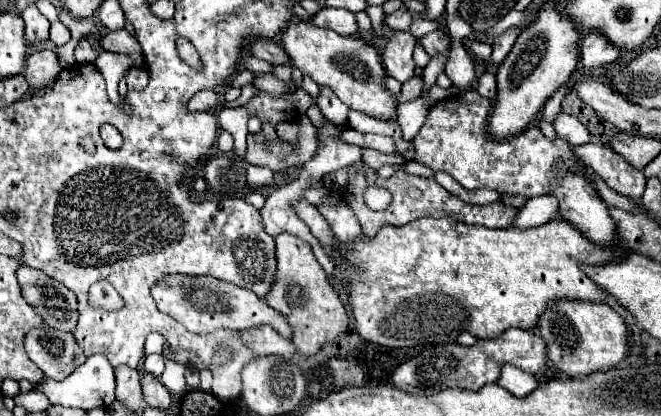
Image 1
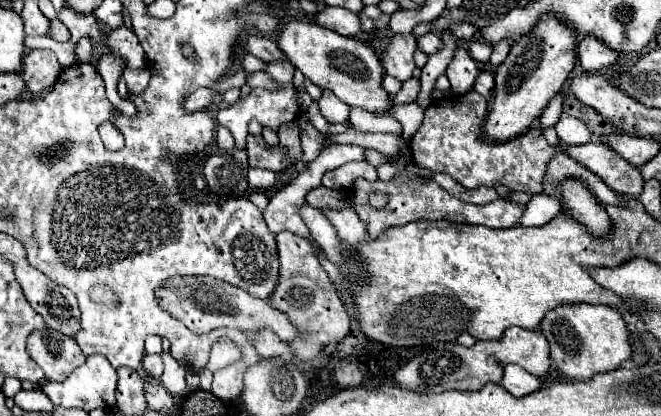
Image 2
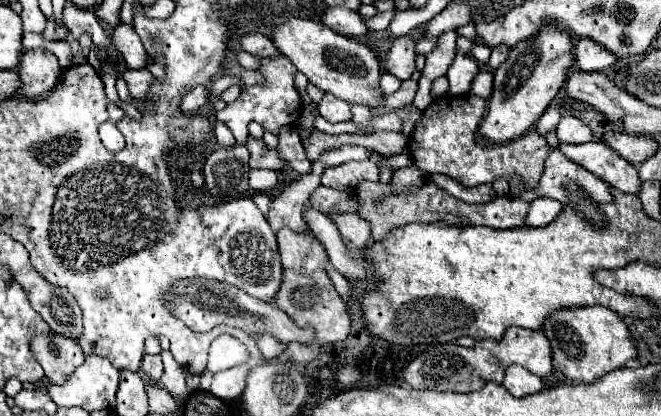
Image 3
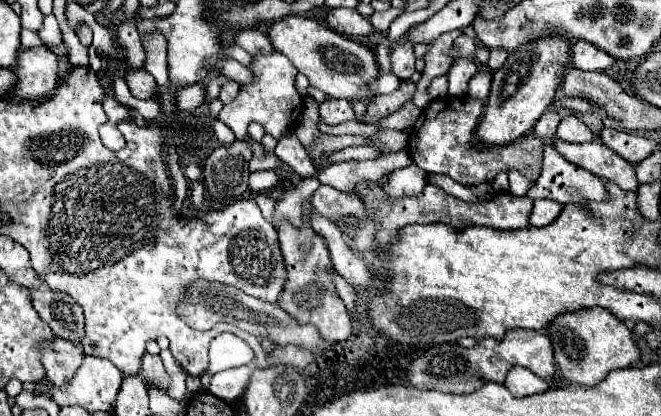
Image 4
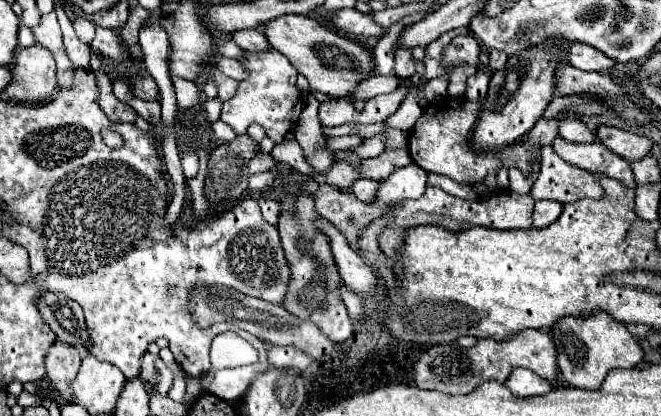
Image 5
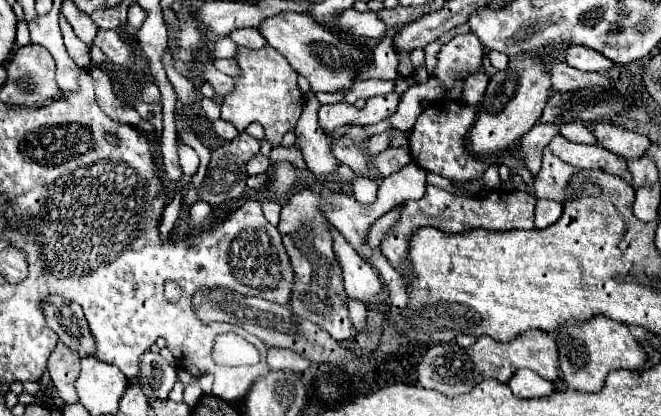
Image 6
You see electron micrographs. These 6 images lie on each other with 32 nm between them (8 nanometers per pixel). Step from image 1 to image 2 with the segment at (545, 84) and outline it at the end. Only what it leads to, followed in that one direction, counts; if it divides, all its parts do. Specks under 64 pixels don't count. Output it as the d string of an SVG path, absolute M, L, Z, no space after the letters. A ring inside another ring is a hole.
M554 12L540 16L532 32L512 44L508 58L496 70L496 94L486 116L484 134L490 140L504 142L524 134L542 114L546 104L558 94L576 64L576 32L560 22Z

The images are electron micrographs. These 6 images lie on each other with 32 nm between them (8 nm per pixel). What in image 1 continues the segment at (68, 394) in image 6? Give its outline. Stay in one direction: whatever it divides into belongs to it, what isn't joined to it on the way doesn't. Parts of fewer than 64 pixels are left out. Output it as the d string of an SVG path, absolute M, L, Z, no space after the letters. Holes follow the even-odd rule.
M46 324L26 332L24 348L44 376L54 380L64 380L86 360L86 354L70 332L54 330Z

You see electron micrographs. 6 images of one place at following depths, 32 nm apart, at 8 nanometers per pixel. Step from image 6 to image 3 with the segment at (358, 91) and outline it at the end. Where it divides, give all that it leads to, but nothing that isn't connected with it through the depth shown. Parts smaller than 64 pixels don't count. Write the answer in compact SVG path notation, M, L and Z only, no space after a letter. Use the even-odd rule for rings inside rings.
M384 72L382 74L382 78L380 78L380 88L384 90L384 94L392 94L392 92L396 92L398 88L400 88L400 80L396 80L396 76L392 76L392 74L388 74L388 72Z

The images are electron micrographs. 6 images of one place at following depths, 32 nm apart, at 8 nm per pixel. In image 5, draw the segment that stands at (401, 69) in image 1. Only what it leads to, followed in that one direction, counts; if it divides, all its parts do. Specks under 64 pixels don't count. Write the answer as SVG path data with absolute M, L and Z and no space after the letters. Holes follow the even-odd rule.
M398 46L394 50L394 74L398 78L404 78L404 80L414 74L414 58L412 58L412 50L410 48Z

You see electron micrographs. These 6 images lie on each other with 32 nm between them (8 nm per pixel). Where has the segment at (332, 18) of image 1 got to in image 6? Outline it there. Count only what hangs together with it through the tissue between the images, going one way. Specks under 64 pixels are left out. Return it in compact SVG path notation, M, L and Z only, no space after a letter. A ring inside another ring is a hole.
M354 8L342 10L338 14L338 28L342 32L354 34L354 36L368 36L368 38L376 38L376 40L382 40L388 32L386 24L382 20L378 20L376 12L372 12L372 10L358 12Z

